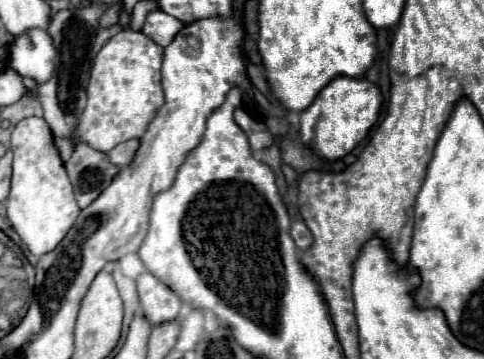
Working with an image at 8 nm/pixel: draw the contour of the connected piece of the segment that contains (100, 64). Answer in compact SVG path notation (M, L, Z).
M122 30L104 44L104 48L94 58L88 84L88 102L84 112L78 116L74 134L70 138L54 138L64 162L72 154L76 142L86 142L100 152L108 152L116 144L140 138L146 132L148 122L164 104L164 92L160 86L162 54L162 46L134 30Z

